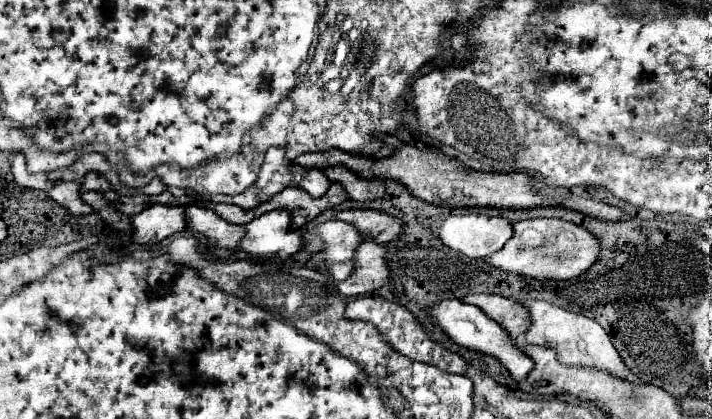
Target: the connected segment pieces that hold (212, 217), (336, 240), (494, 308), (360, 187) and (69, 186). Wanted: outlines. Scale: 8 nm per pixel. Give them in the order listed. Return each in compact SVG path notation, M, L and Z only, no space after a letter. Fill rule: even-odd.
M198 205L186 207L186 221L188 221L188 229L206 235L218 247L226 247L226 249L238 249L238 239L242 239L246 231L244 225L228 223L222 217L218 217L212 209L204 209Z
M328 221L316 229L316 233L324 241L326 265L330 275L336 281L346 279L354 271L354 251L358 243L364 241L364 235L346 221Z
M468 295L462 301L480 307L488 317L500 323L514 339L524 335L526 327L530 325L530 313L526 311L526 307L502 295Z
M326 167L326 177L330 181L338 181L348 191L350 199L354 201L366 201L366 199L378 199L384 197L386 187L384 179L358 179L358 175L346 171L344 167Z
M58 181L50 191L48 195L60 203L62 207L68 209L68 213L72 215L88 215L88 213L94 213L94 209L88 205L88 203L82 203L82 193L80 193L80 183L68 183L68 181Z

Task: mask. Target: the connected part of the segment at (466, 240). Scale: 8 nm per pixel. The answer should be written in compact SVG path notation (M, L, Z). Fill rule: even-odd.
M452 215L440 225L440 239L444 245L472 259L500 251L510 235L514 235L512 223L498 215Z

